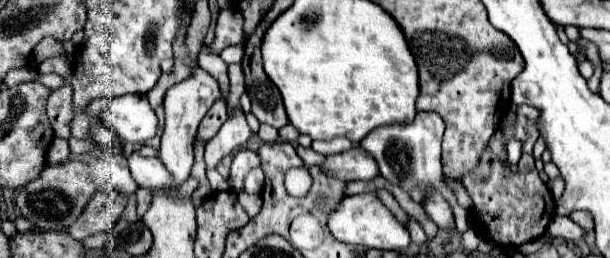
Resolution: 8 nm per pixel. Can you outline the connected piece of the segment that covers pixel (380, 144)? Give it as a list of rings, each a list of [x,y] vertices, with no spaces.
[[[419,112],[415,116],[413,124],[407,126],[383,126],[375,128],[369,136],[363,138],[361,148],[367,150],[379,164],[381,176],[403,188],[405,192],[411,192],[415,186],[425,186],[425,198],[437,190],[443,194],[443,198],[455,198],[453,192],[443,182],[443,170],[441,170],[441,136],[443,136],[445,124],[439,114],[435,112]]]

